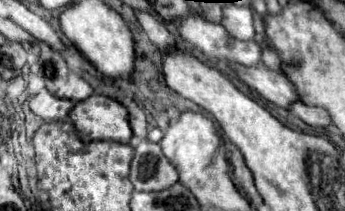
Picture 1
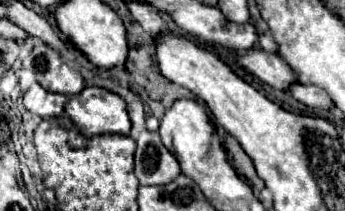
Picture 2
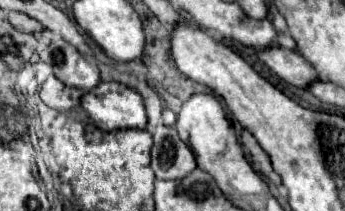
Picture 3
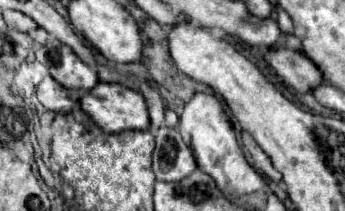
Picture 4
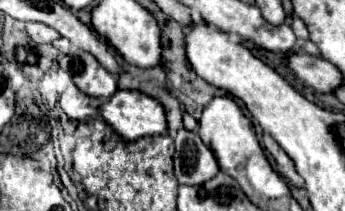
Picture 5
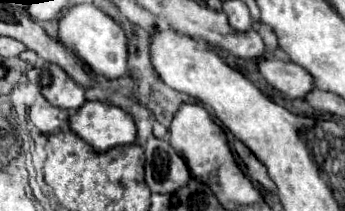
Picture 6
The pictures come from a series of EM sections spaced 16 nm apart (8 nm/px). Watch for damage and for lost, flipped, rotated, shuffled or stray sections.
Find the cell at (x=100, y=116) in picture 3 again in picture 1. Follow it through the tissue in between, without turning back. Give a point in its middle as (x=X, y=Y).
(x=98, y=119)

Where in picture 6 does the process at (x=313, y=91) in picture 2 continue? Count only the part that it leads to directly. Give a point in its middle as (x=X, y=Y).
(x=331, y=103)

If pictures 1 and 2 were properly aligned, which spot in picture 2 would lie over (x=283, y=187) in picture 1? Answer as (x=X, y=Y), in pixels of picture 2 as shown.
(x=284, y=170)

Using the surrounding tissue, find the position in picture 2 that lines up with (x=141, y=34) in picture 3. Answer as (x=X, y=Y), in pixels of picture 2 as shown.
(x=123, y=39)

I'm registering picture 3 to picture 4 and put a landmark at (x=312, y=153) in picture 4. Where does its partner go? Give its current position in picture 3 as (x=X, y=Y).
(x=312, y=154)

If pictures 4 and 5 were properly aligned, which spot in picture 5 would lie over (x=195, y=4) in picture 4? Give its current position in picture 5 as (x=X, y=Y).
(x=212, y=9)

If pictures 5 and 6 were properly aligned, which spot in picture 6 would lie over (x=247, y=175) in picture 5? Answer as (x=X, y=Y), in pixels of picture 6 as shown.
(x=219, y=182)

